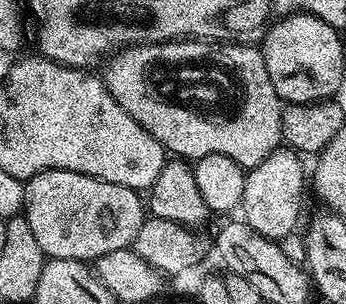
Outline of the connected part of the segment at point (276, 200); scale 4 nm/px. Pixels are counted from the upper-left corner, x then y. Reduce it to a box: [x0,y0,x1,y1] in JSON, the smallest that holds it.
[242,149,303,241]

